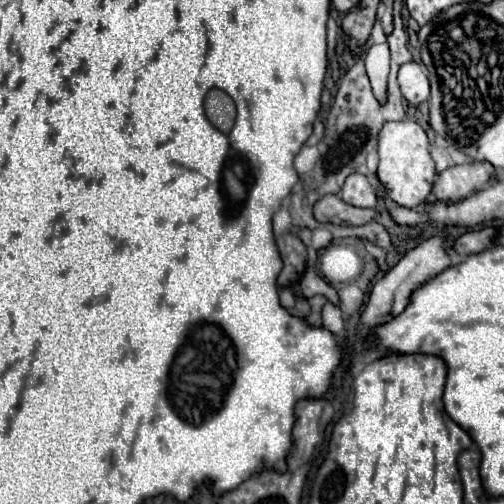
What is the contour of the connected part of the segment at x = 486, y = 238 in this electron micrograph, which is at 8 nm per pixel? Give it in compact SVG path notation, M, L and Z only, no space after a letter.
M483 226L481 230L469 230L465 234L461 234L455 244L453 250L459 256L469 256L469 254L477 254L483 252L497 236L497 230L493 226Z

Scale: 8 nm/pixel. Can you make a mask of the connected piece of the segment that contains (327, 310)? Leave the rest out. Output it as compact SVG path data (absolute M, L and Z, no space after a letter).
M327 302L323 306L323 328L329 330L333 336L339 336L345 328L345 320L343 320L343 314L337 306L333 306L331 302Z

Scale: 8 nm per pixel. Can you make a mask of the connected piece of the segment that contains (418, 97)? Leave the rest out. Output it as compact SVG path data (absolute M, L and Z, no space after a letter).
M407 62L399 68L399 86L409 104L421 104L429 100L429 79L423 63Z

